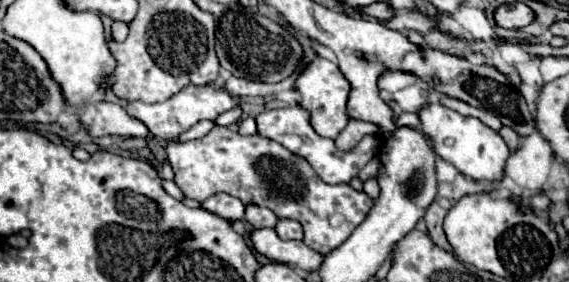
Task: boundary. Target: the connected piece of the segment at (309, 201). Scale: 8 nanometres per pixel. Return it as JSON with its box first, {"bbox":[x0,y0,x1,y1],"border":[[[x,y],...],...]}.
{"bbox":[167,126,373,256],"border":[[[215,126],[203,138],[197,138],[197,140],[185,142],[185,144],[171,142],[167,146],[167,160],[173,166],[173,174],[175,174],[173,182],[181,188],[181,192],[187,198],[203,202],[205,198],[209,198],[217,192],[225,192],[225,194],[239,198],[243,204],[265,206],[265,208],[273,210],[277,214],[277,218],[291,218],[291,220],[301,222],[303,230],[305,230],[303,242],[323,256],[329,254],[331,250],[335,250],[339,244],[343,244],[349,238],[349,234],[367,218],[369,208],[373,206],[373,200],[365,192],[357,192],[349,184],[337,184],[337,186],[325,184],[305,158],[295,156],[279,142],[273,142],[259,134],[241,136],[239,132],[231,132],[229,128]]]}

